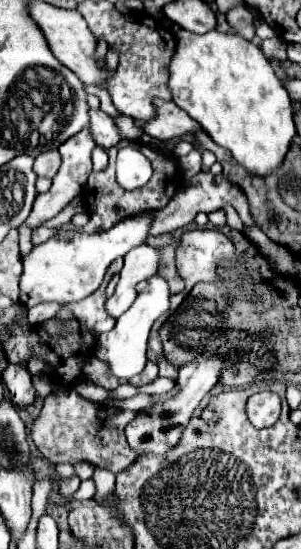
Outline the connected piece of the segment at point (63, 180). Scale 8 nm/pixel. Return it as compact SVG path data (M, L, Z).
M84 128L80 131L80 134L74 134L68 142L60 144L60 154L62 154L62 166L60 166L60 172L56 174L56 178L52 180L52 188L46 192L46 194L38 194L36 196L36 202L34 202L34 208L32 208L32 214L28 216L26 224L30 228L38 228L40 224L44 224L46 220L50 220L52 216L56 216L72 198L76 198L80 192L84 192L84 186L88 176L92 172L92 160L91 155L93 149L96 148L89 128Z

